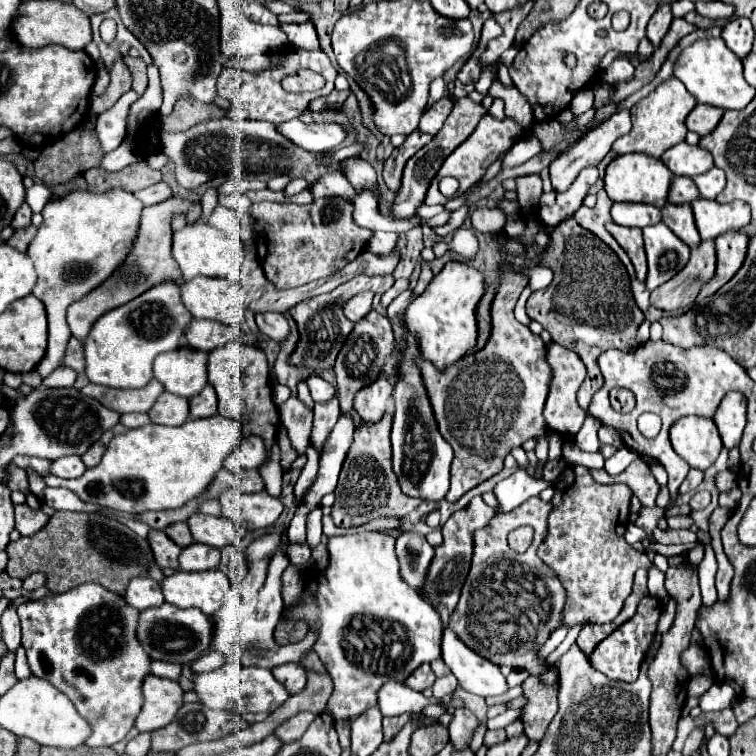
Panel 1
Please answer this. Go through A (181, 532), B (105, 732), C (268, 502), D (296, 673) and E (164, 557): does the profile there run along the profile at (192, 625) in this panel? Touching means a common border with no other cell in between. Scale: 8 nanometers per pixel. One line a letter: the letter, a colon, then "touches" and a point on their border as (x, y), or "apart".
A: apart
B: touches (138, 640)
C: apart
D: apart
E: apart

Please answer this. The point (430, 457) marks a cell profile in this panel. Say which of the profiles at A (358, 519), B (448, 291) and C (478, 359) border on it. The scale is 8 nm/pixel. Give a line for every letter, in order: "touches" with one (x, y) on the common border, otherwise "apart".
A: touches (392, 465)
B: touches (415, 343)
C: touches (437, 427)

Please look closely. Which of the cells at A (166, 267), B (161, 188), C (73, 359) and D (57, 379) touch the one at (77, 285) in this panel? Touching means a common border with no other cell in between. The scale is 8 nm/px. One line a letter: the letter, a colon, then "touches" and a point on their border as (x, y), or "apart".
A: touches (106, 277)
B: touches (138, 198)
C: touches (65, 350)
D: touches (52, 371)

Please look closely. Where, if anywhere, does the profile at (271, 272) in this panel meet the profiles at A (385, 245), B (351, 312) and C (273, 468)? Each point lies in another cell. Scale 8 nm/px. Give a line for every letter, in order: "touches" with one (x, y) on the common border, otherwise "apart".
A: touches (369, 240)
B: apart
C: apart

